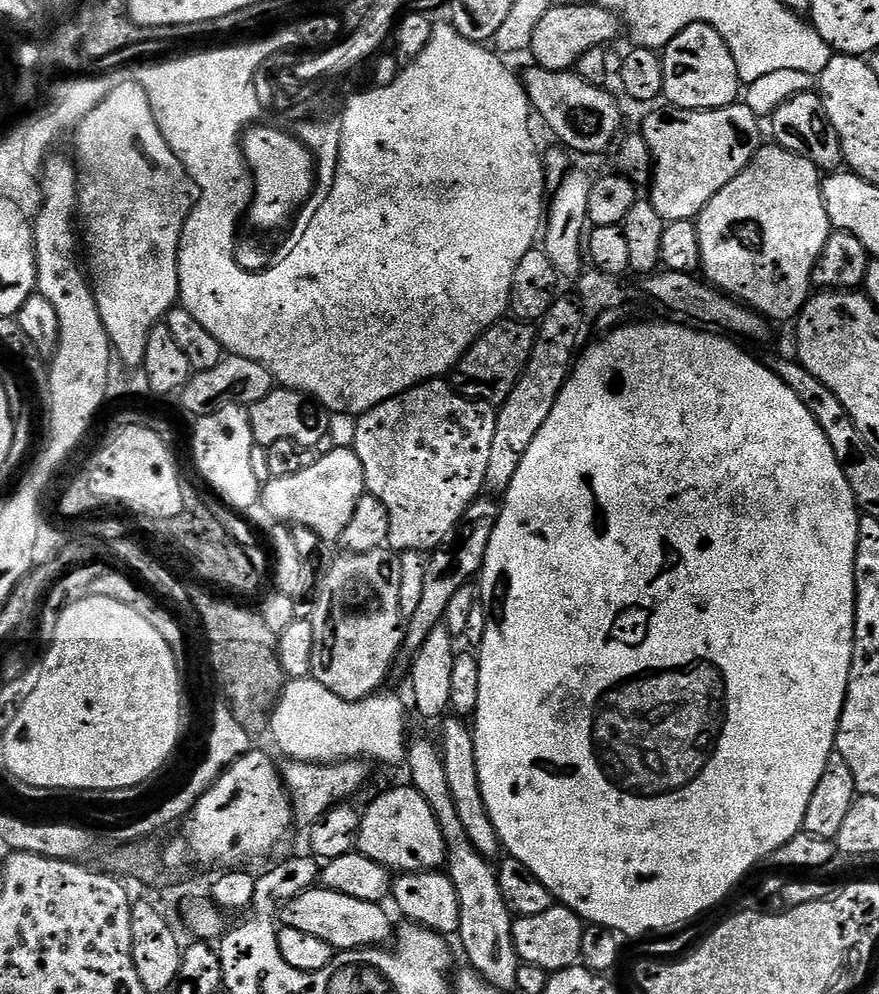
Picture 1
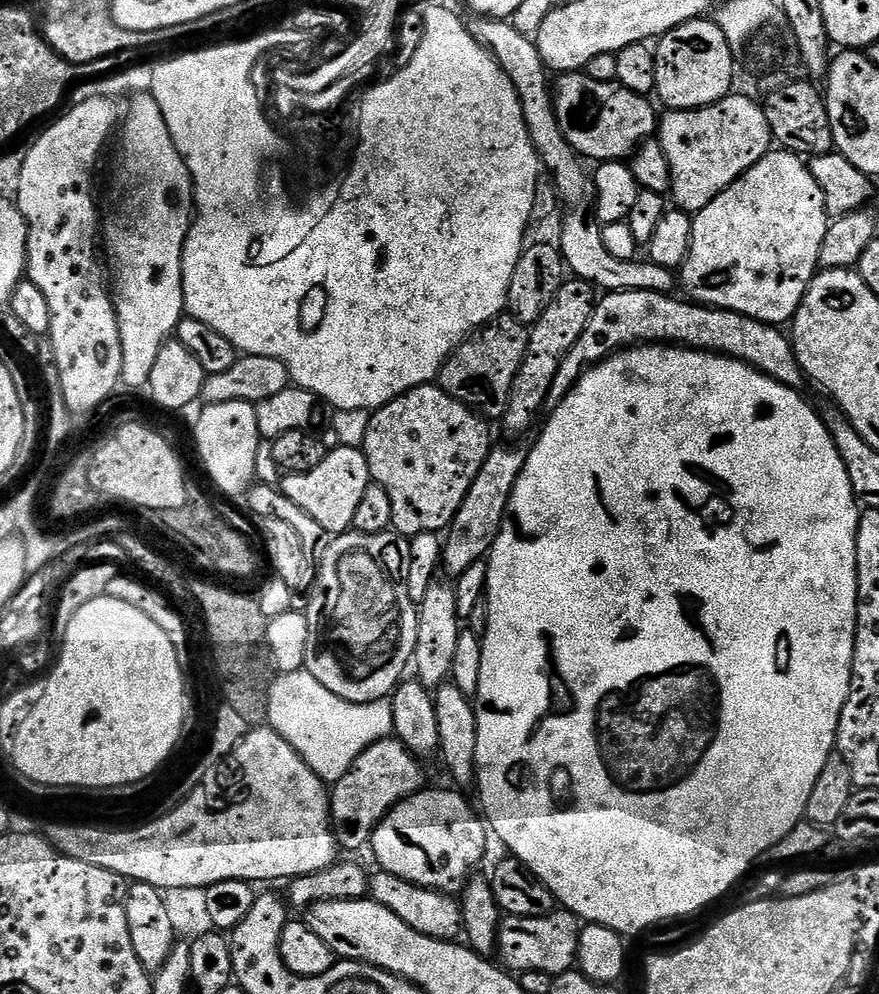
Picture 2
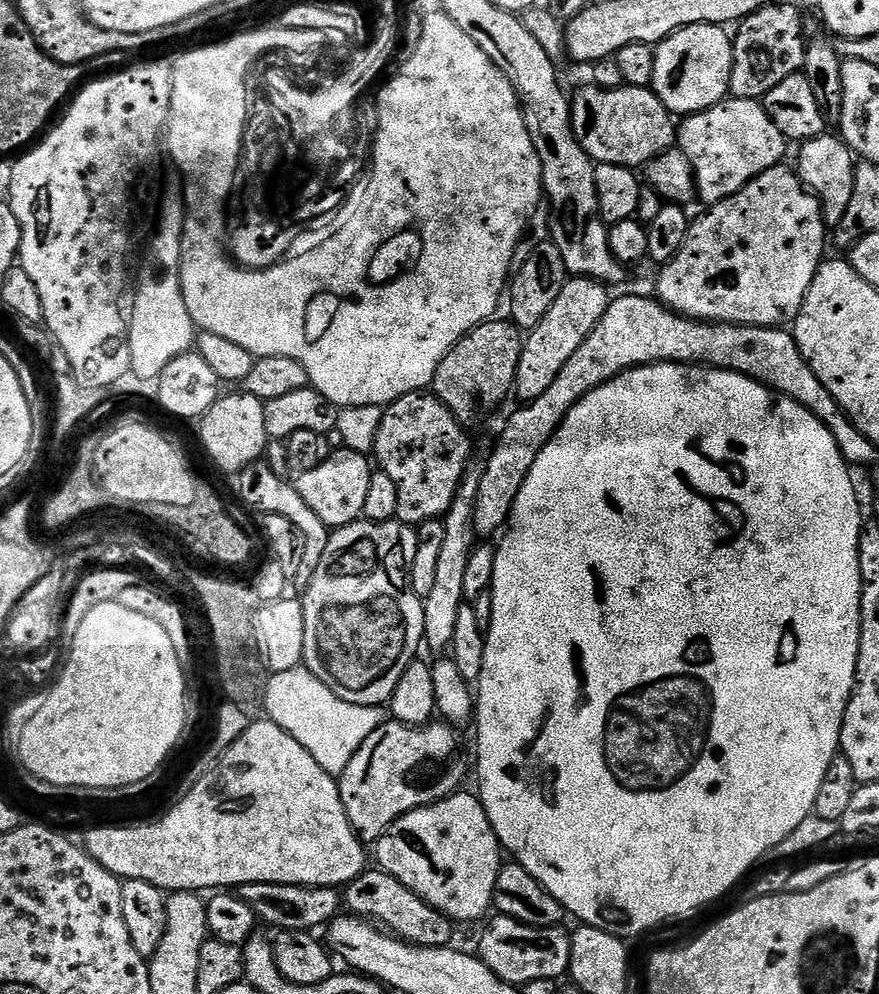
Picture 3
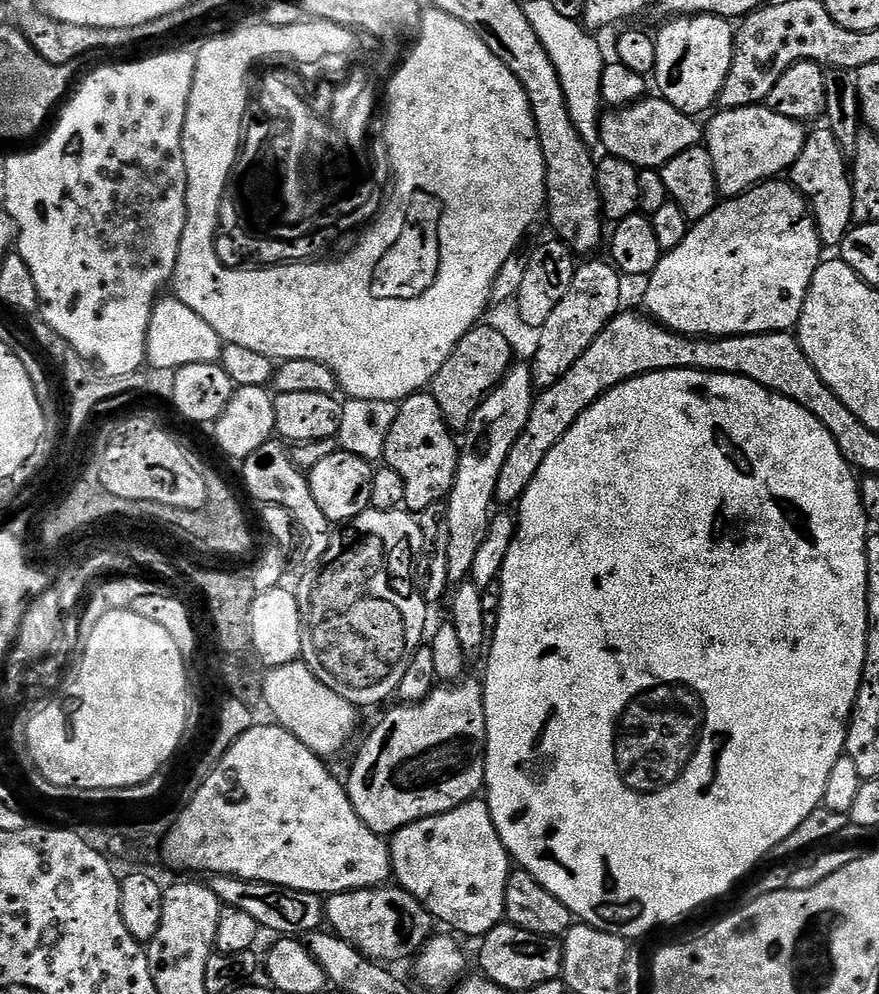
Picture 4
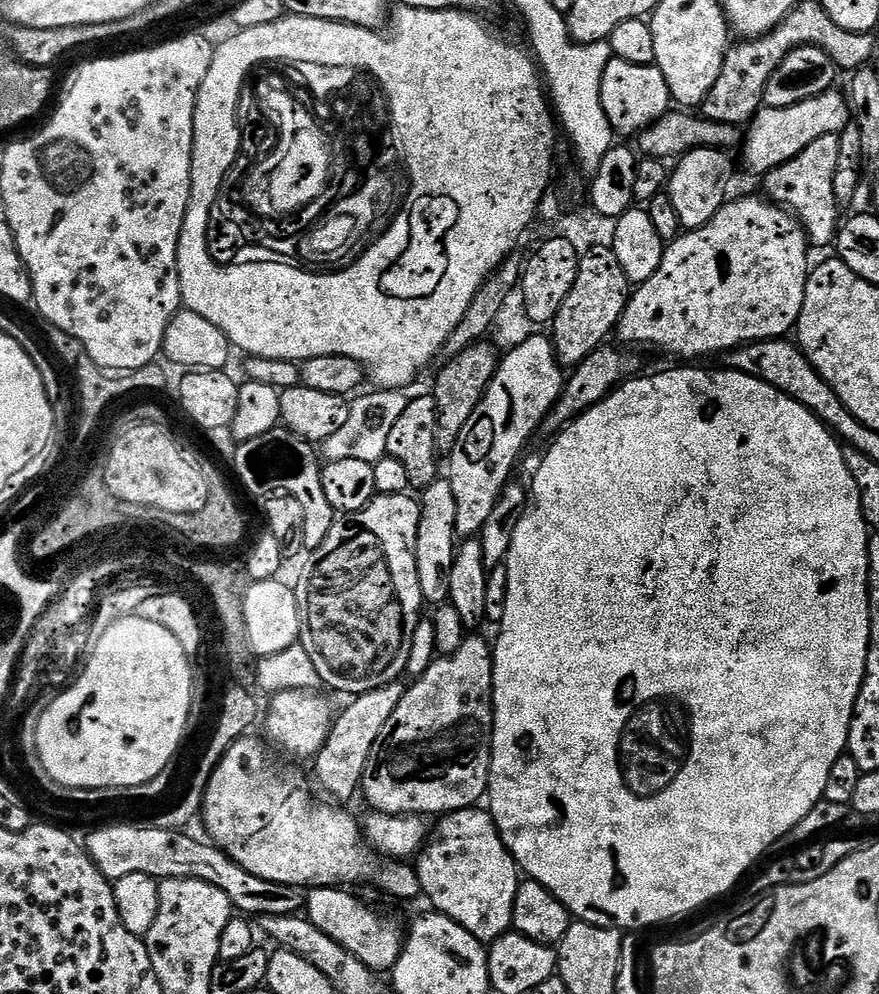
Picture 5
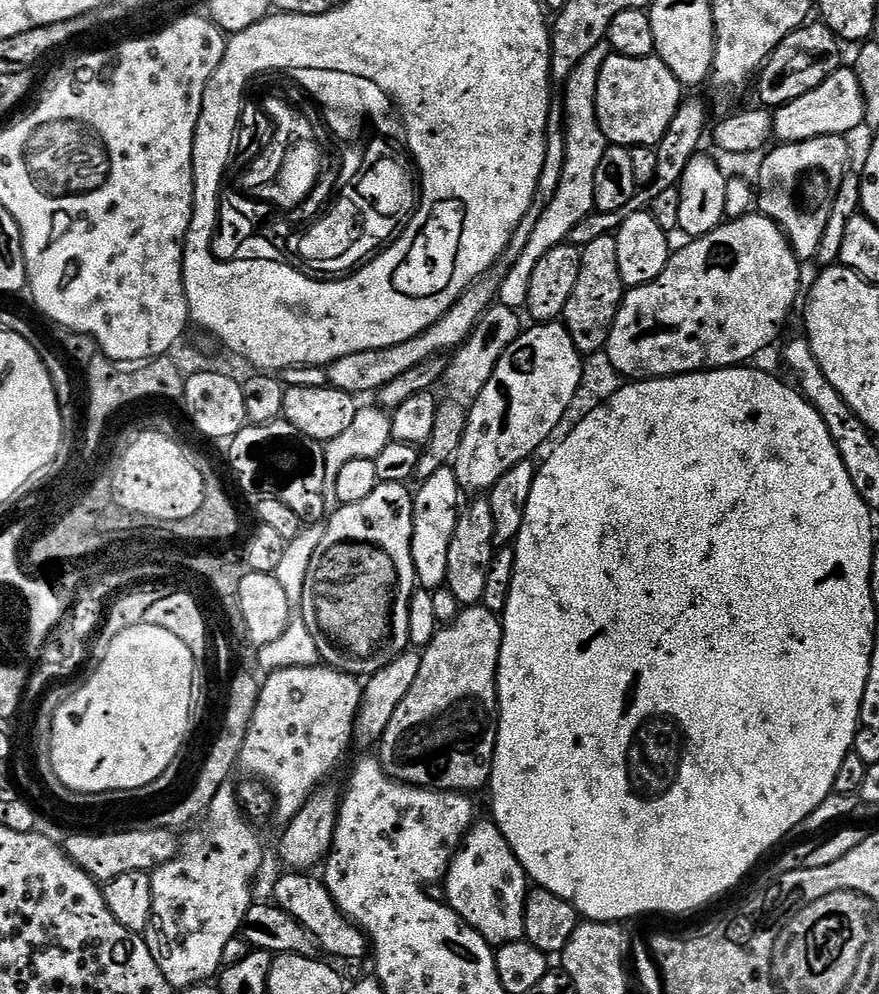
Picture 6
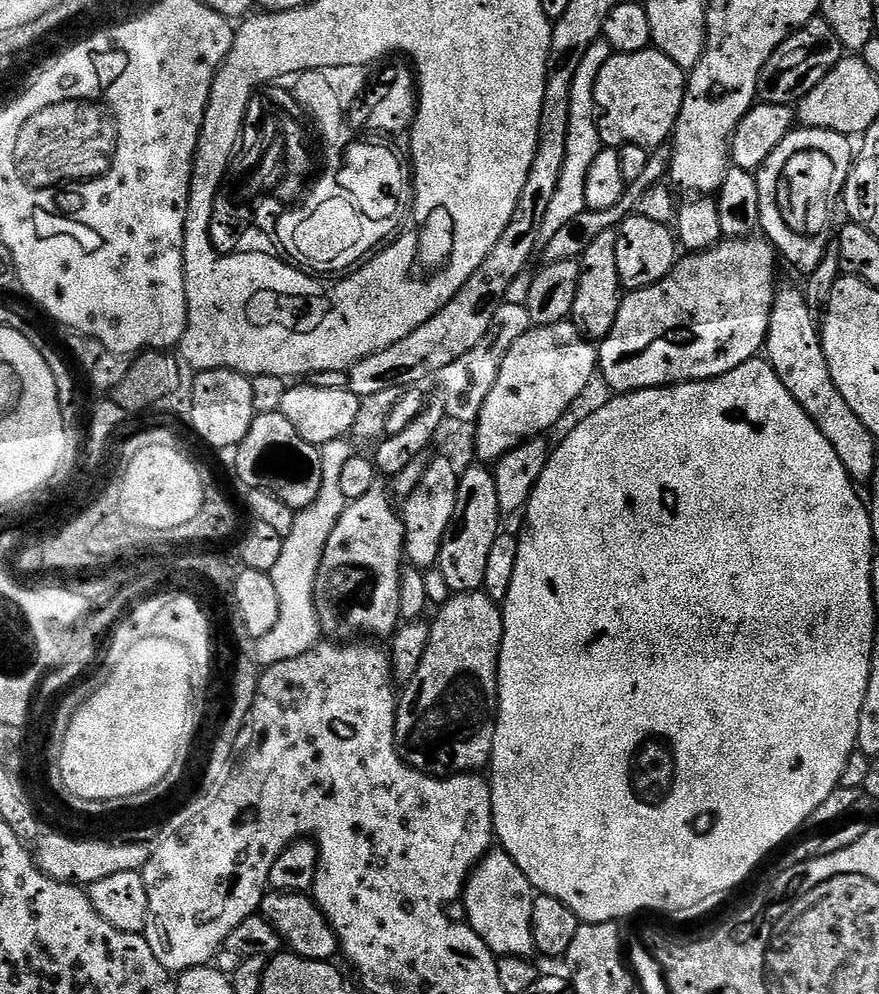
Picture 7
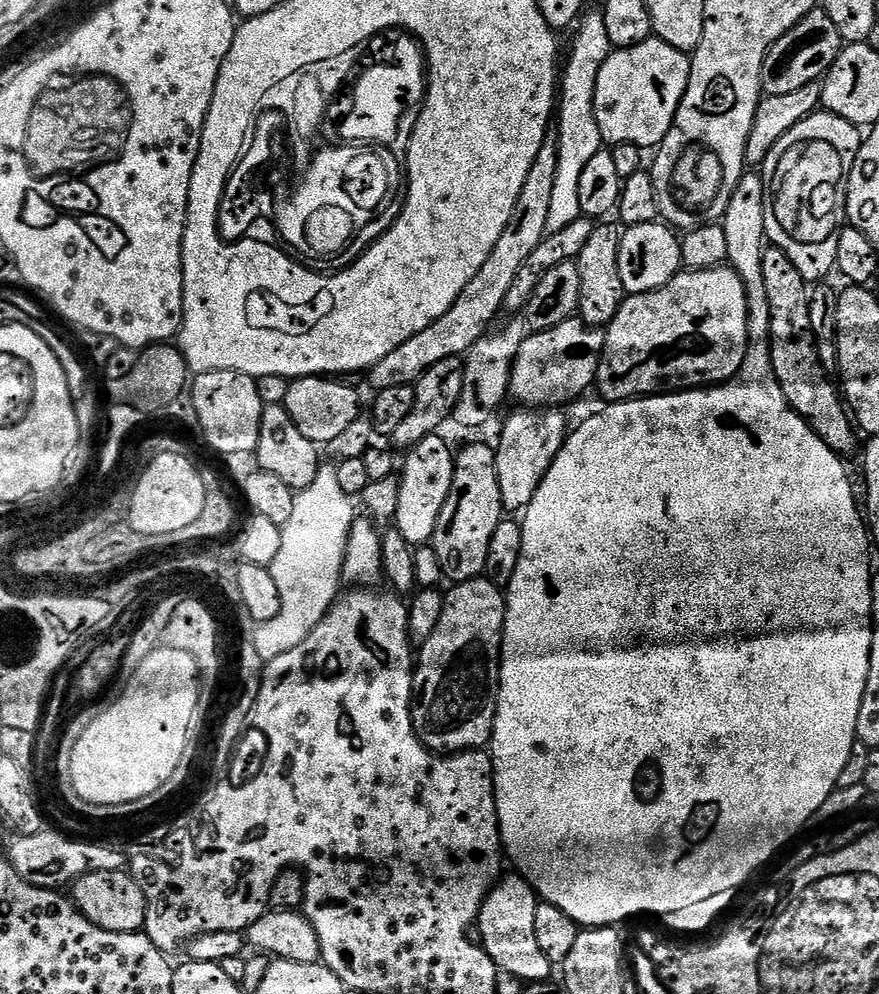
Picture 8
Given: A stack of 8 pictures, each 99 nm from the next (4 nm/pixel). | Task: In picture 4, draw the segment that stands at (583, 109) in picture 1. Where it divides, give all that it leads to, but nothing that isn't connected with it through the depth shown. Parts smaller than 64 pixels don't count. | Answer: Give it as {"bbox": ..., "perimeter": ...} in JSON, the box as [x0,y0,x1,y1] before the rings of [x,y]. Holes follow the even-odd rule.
{"bbox":[599,95,702,170],"perimeter":[[[652,95],[635,100],[625,108],[605,111],[600,117],[599,147],[604,147],[603,151],[607,155],[633,164],[637,170],[659,170],[666,162],[670,162],[670,158],[678,158],[682,150],[697,147],[702,140],[701,125],[696,125],[697,121],[693,117],[670,106],[670,102],[666,102],[659,95]]]}

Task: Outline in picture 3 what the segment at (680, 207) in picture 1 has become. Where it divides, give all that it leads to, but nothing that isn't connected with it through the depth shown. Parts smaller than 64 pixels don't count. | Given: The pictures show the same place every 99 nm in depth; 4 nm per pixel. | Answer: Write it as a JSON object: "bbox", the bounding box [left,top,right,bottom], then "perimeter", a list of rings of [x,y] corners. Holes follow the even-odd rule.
{"bbox":[678,98,786,206],"perimeter":[[[725,98],[713,108],[701,112],[693,112],[685,116],[678,124],[678,147],[690,158],[690,164],[696,174],[696,184],[699,199],[705,200],[705,205],[711,206],[733,196],[742,186],[746,186],[758,174],[777,167],[784,156],[786,141],[783,133],[758,100],[738,100]]]}

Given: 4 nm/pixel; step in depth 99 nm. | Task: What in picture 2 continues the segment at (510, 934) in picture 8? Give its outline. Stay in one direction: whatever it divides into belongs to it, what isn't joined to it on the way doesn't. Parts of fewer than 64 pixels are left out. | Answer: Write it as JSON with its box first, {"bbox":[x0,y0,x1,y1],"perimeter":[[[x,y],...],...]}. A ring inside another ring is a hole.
{"bbox":[370,788,490,894],"perimeter":[[[436,788],[433,792],[421,790],[412,796],[401,800],[384,815],[384,820],[377,826],[370,841],[370,849],[376,855],[376,860],[383,871],[394,874],[411,884],[429,888],[435,892],[445,894],[463,893],[464,885],[468,883],[472,872],[484,860],[484,851],[488,848],[490,832],[485,821],[474,809],[468,805],[468,800],[463,796],[463,791],[447,792],[444,788]]]}

